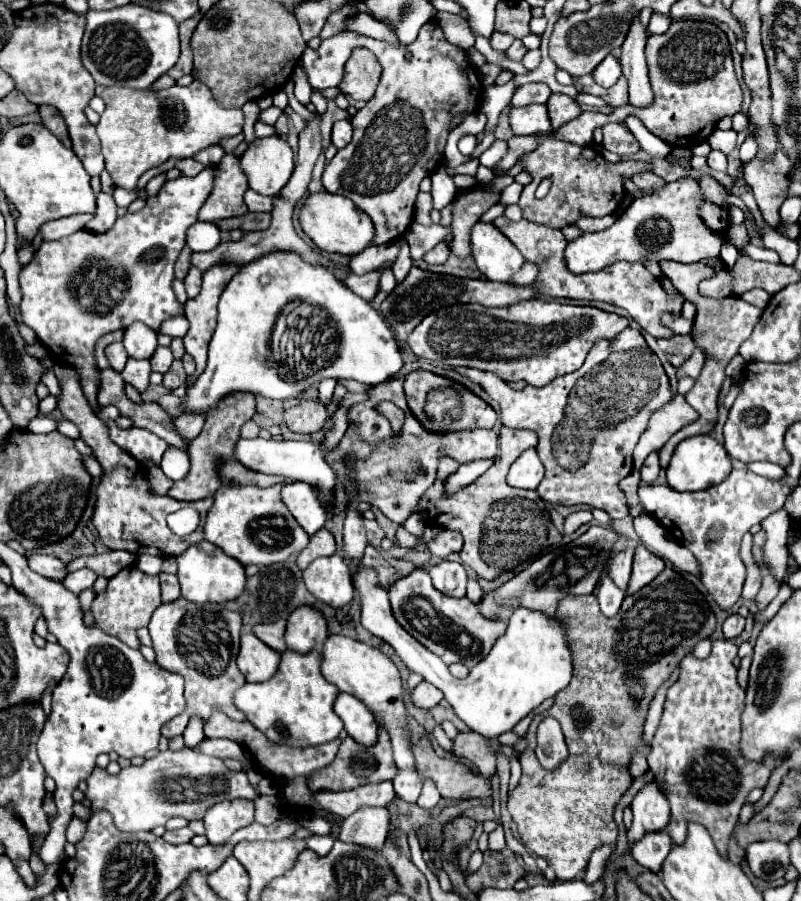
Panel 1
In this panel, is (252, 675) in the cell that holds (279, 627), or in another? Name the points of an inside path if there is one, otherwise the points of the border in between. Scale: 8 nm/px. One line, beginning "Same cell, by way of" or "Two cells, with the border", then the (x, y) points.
Two cells, with the border (250, 629), (262, 642), (282, 653)

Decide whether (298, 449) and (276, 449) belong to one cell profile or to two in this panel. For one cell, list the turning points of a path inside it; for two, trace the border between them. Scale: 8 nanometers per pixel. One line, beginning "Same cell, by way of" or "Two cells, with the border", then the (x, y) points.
Same cell, by way of (287, 449)

